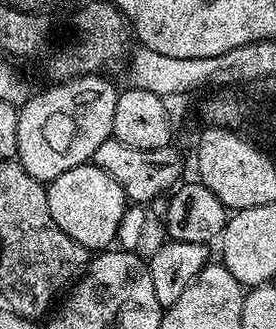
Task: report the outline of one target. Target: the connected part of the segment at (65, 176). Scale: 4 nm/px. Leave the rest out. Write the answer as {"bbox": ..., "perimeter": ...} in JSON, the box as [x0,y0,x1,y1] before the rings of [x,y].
{"bbox":[46,161,129,253],"perimeter":[[[90,161],[78,163],[68,171],[59,171],[56,176],[55,180],[52,178],[46,184],[49,213],[53,213],[53,221],[57,221],[57,225],[61,225],[61,229],[77,241],[77,245],[86,247],[92,253],[110,248],[123,225],[123,215],[129,210],[129,200],[121,185],[117,185],[105,169]]]}

